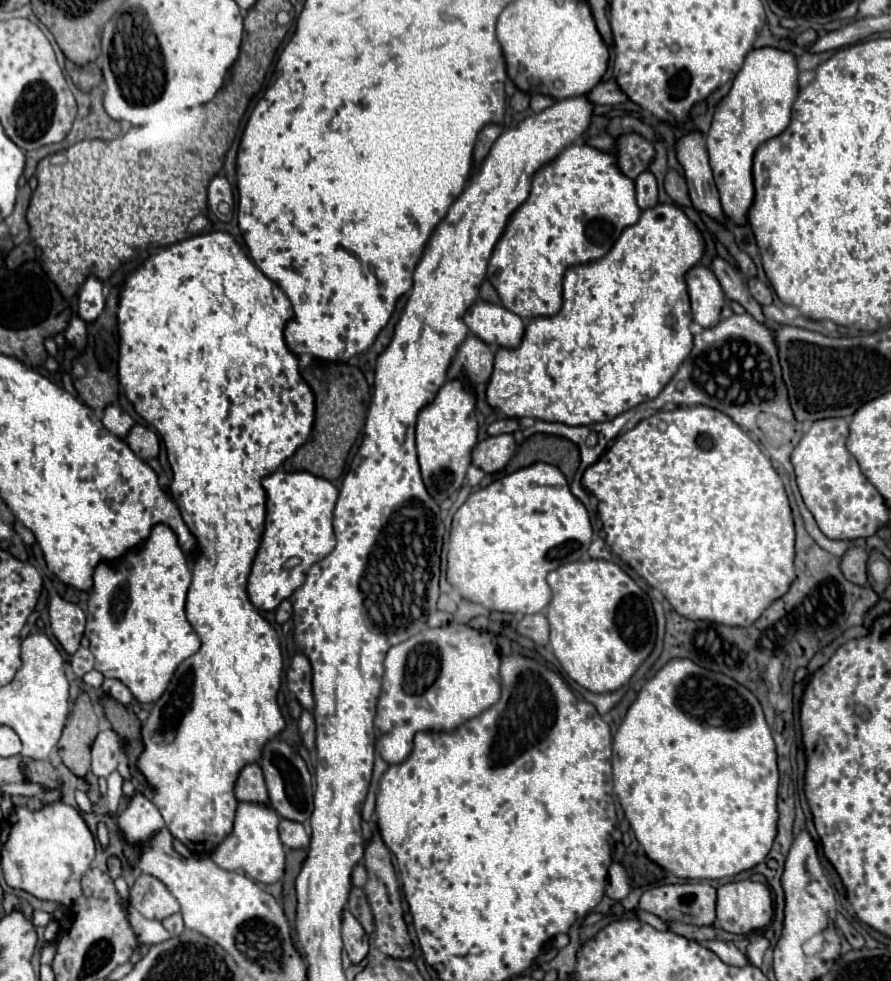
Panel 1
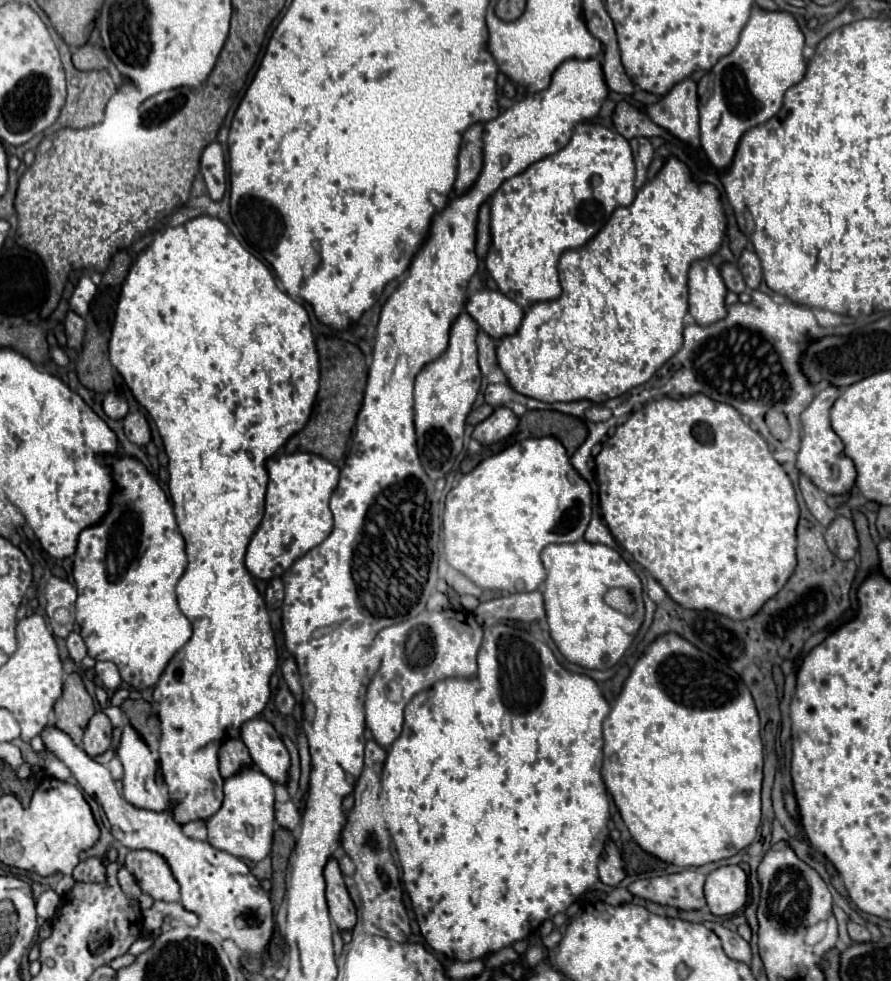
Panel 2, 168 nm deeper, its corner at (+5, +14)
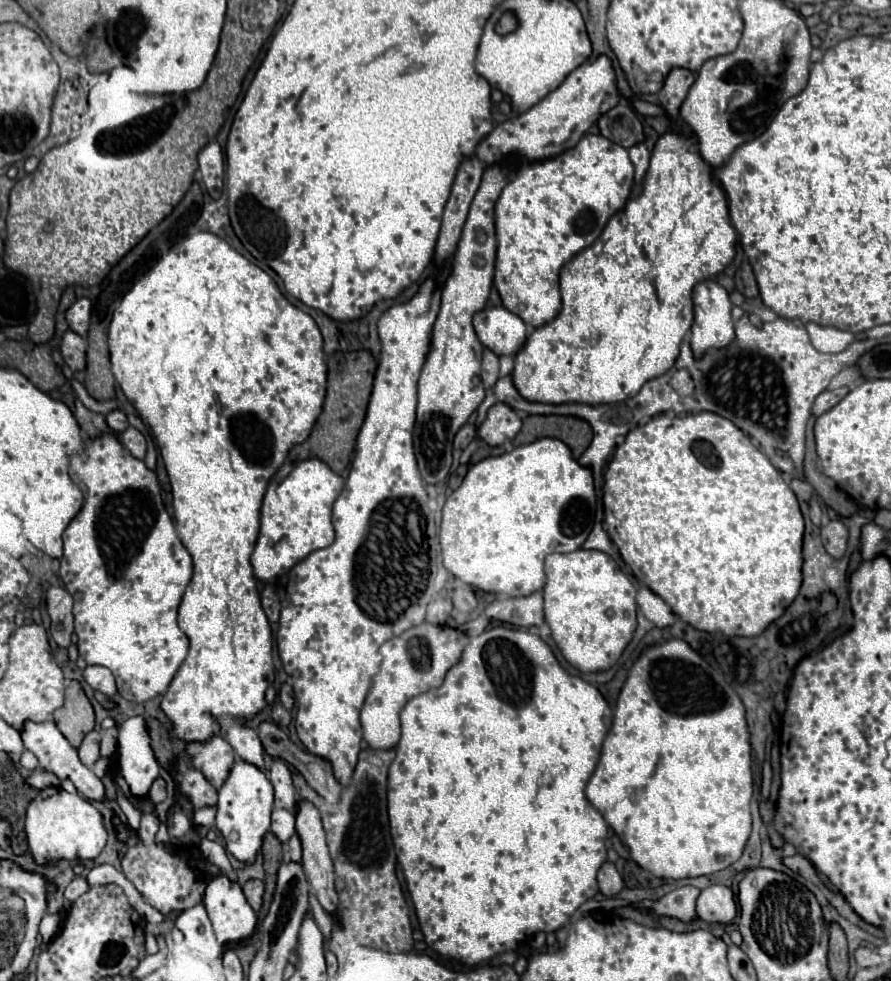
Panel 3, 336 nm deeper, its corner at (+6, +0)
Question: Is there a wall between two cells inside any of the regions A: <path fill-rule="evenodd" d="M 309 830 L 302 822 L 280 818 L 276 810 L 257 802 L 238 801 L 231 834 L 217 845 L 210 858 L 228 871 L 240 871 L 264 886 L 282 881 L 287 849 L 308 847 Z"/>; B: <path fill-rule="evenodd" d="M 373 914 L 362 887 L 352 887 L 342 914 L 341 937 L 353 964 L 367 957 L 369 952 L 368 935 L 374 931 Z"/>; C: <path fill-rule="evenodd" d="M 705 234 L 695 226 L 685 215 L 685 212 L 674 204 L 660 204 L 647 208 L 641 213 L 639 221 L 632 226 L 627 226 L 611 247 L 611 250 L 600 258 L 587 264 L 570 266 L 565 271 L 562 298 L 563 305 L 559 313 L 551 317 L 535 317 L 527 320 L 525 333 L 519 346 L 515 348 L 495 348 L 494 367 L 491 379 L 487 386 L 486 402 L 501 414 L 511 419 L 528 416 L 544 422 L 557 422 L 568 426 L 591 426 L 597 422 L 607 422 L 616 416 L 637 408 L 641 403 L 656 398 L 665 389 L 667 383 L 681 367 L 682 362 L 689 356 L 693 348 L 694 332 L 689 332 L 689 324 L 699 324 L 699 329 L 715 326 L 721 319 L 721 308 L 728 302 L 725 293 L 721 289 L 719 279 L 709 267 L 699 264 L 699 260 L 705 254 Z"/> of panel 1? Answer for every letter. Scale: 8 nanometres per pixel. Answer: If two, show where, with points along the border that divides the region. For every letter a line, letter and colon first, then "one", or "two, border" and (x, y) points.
A: two, border (281, 818), (277, 830), (281, 843), (287, 848)
B: two, border (346, 909), (357, 921), (368, 934)
C: two, border (698, 264), (691, 267), (685, 275), (693, 323)

